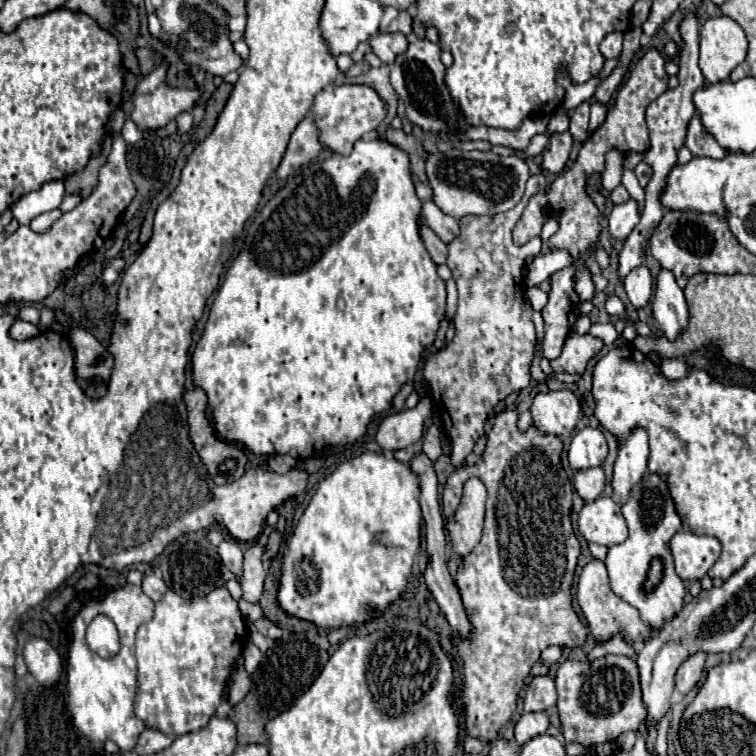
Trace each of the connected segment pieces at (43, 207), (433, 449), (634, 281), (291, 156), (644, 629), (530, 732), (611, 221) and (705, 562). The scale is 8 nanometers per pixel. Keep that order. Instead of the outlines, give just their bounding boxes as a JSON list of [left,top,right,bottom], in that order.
[[12,179,64,225],[424,425,442,461],[624,265,652,307],[276,117,322,177],[578,559,652,643],[516,711,548,745],[608,199,640,241],[670,531,722,581]]

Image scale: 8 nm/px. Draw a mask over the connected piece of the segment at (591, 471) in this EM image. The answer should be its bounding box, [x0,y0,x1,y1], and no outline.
[574,467,604,501]

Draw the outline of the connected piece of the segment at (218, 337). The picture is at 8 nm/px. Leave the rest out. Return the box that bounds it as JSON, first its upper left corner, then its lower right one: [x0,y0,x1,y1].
[192,139,446,459]

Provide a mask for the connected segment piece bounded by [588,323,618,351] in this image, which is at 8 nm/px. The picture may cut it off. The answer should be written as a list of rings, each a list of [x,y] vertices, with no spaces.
[[[607,323],[607,324],[592,324],[591,328],[588,332],[589,334],[599,337],[603,340],[605,348],[604,350],[609,350],[616,339],[618,339],[618,333],[614,327],[614,325]]]

